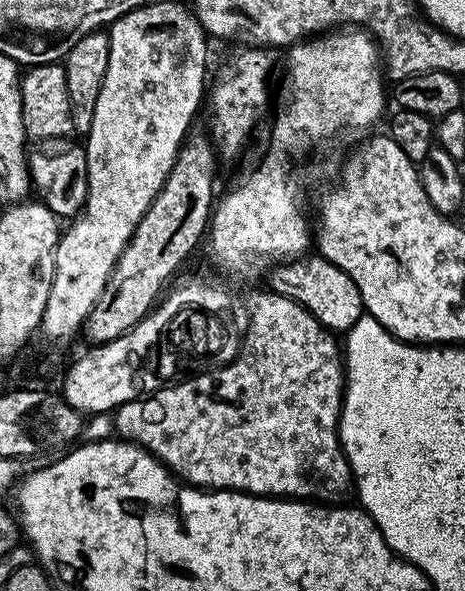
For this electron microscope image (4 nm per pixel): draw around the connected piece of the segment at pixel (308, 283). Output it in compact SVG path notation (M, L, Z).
M310 253L293 261L279 262L273 270L269 272L269 275L271 274L269 290L275 295L288 297L304 309L308 309L308 313L315 315L323 327L331 333L350 331L352 325L356 325L356 321L360 321L364 314L360 289L356 289L356 281L352 281L352 277L344 273L344 269L332 265L332 261L323 259L317 253Z

